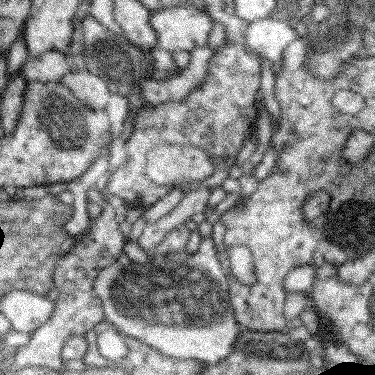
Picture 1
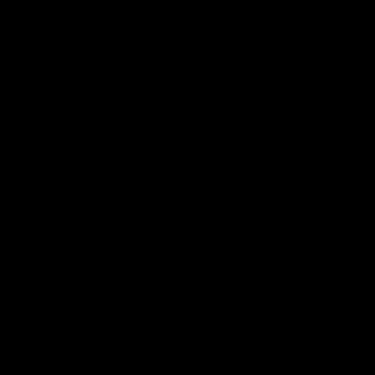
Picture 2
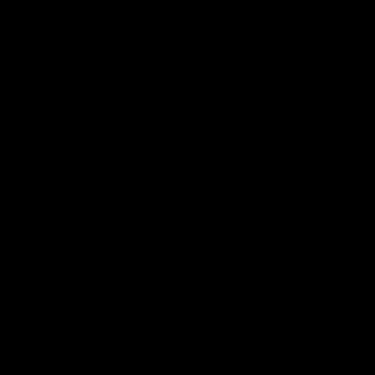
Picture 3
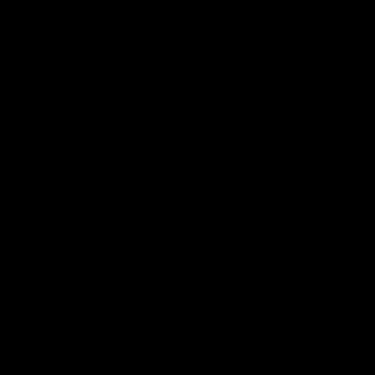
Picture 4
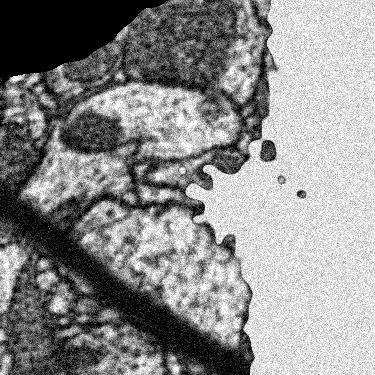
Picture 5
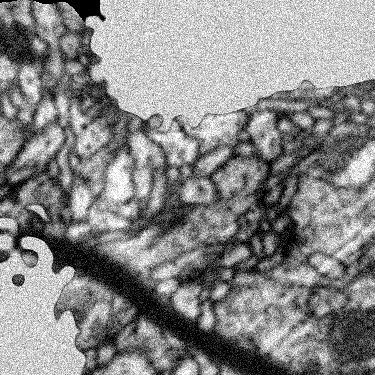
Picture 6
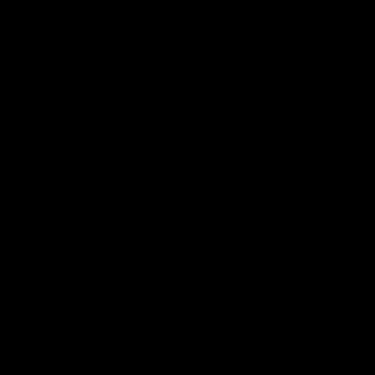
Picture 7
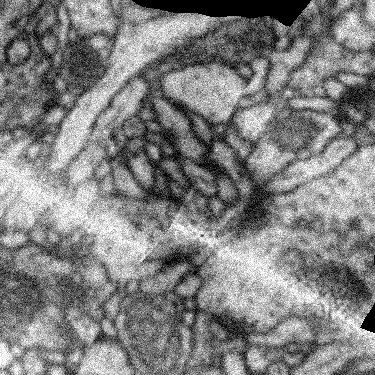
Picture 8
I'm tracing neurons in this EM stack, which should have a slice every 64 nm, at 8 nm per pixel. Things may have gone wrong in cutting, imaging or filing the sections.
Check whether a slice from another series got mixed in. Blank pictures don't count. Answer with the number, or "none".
5

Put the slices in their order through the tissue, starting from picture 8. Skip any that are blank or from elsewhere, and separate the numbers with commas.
8, 6, 1

